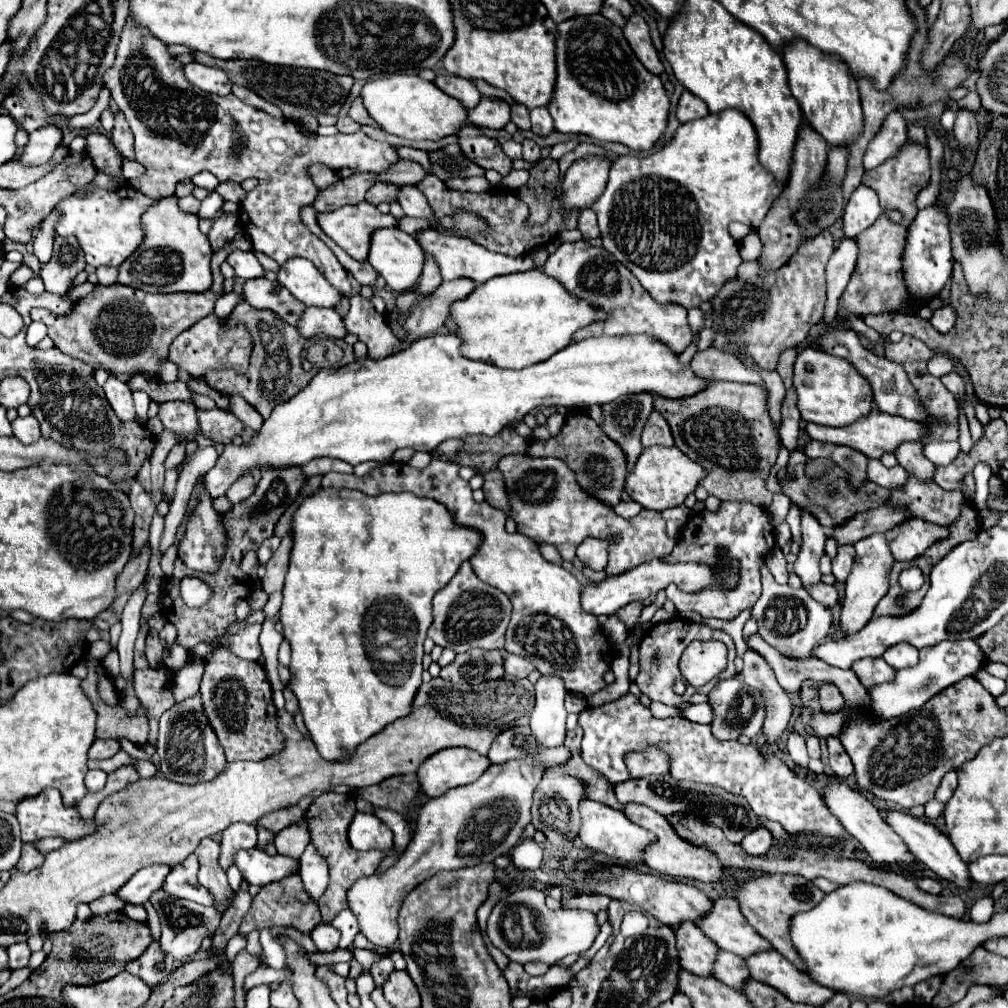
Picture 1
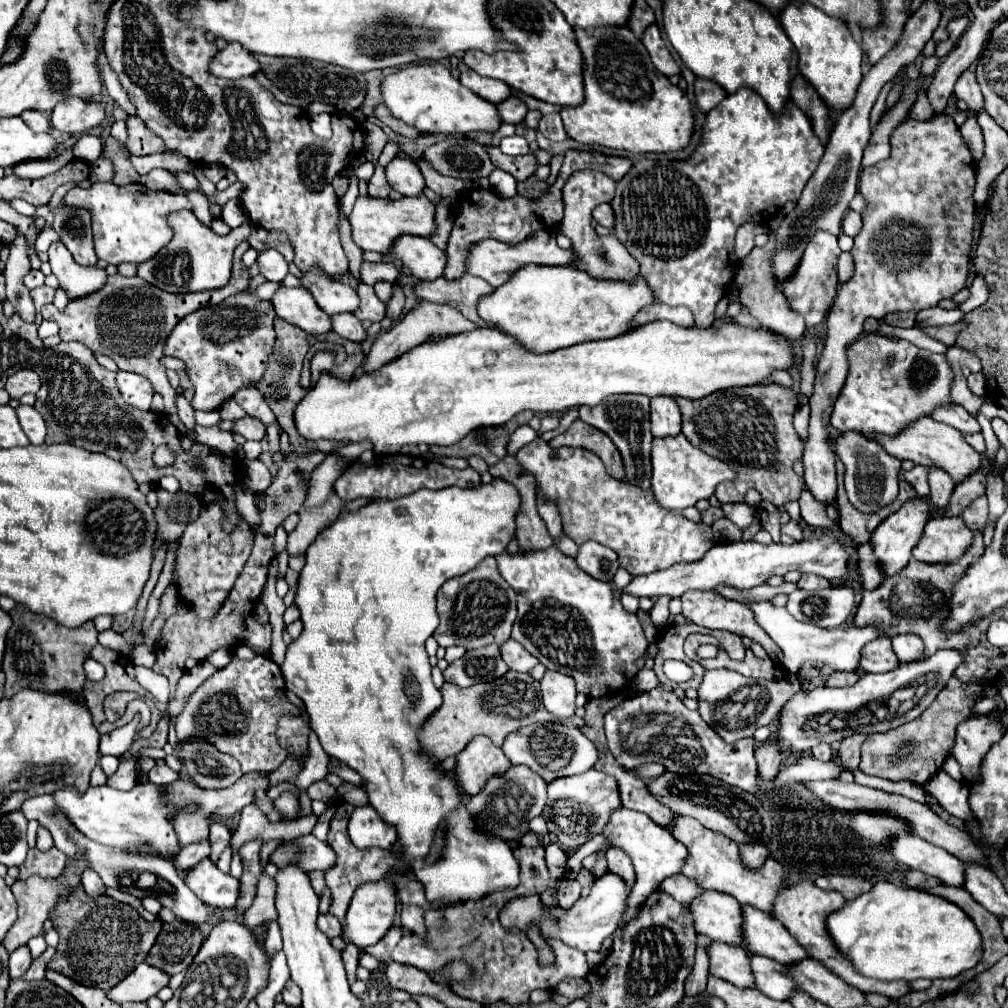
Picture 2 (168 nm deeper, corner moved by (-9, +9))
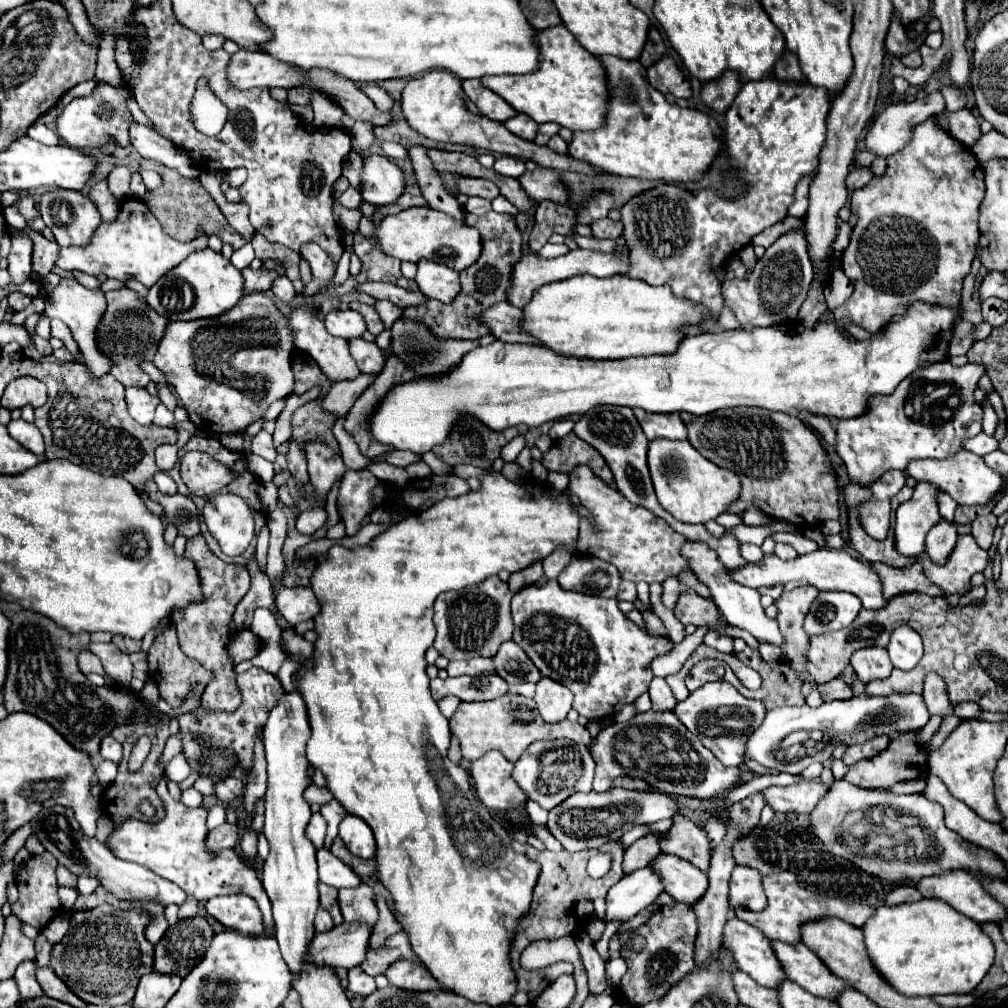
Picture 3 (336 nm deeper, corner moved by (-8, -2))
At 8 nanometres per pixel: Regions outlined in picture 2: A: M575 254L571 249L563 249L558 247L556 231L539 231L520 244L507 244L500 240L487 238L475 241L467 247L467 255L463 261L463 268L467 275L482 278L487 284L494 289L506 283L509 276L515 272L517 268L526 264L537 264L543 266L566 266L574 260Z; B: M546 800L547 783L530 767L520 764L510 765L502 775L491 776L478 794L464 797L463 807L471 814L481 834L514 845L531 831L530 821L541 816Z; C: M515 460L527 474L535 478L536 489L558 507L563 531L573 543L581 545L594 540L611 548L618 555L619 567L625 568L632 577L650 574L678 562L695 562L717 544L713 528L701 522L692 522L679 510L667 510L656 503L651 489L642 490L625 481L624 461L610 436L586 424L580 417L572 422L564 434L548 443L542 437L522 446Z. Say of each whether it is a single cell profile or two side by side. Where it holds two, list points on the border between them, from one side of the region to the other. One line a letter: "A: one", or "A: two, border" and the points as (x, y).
A: one
B: one
C: two, border (546, 443), (552, 447), (584, 447), (602, 462), (607, 473), (624, 481)

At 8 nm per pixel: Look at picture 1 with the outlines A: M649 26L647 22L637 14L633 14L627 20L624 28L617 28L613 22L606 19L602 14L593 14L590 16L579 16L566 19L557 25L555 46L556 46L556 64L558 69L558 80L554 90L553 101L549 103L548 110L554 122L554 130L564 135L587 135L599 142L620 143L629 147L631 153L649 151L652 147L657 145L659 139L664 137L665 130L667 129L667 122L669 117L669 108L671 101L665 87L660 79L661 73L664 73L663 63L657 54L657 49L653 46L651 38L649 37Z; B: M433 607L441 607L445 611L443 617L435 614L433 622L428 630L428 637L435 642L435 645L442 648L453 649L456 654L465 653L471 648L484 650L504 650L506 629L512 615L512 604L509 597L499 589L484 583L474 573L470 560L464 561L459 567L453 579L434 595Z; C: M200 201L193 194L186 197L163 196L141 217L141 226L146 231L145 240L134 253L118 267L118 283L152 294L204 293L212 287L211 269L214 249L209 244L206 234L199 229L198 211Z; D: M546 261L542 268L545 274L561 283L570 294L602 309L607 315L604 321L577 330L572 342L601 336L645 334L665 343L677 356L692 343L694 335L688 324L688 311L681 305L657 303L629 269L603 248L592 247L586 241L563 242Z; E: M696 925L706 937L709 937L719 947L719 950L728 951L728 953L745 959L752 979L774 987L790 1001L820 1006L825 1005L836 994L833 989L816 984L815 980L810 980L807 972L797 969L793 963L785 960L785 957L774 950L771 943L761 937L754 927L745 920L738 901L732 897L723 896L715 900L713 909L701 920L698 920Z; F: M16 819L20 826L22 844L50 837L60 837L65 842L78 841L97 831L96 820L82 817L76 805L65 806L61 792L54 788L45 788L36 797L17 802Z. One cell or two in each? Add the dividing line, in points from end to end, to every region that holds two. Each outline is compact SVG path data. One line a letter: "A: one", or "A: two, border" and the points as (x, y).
A: two, border (622, 28), (623, 36), (636, 58), (650, 72), (658, 76)
B: one
C: two, border (176, 197), (176, 203), (182, 210), (197, 215)
D: one
E: two, border (773, 950), (757, 952), (745, 959)
F: one

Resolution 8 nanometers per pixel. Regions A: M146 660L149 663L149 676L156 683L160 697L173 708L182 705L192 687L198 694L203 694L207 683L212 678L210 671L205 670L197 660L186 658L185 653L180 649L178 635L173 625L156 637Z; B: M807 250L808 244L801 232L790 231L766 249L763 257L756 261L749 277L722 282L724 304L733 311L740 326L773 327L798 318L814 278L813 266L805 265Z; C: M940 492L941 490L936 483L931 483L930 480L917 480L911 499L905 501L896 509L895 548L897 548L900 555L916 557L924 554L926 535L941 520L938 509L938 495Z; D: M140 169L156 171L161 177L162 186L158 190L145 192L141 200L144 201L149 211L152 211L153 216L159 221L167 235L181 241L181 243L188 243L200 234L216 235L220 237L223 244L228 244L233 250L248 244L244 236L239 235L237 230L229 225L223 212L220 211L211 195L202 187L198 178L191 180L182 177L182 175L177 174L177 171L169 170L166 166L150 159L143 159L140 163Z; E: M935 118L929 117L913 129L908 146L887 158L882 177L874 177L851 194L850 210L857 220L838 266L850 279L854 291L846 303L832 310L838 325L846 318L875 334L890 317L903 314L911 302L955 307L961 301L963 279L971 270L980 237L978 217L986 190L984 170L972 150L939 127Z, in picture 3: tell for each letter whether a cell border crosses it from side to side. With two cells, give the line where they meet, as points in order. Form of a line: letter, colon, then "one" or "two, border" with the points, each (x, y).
A: one
B: one
C: one
D: one
E: one

